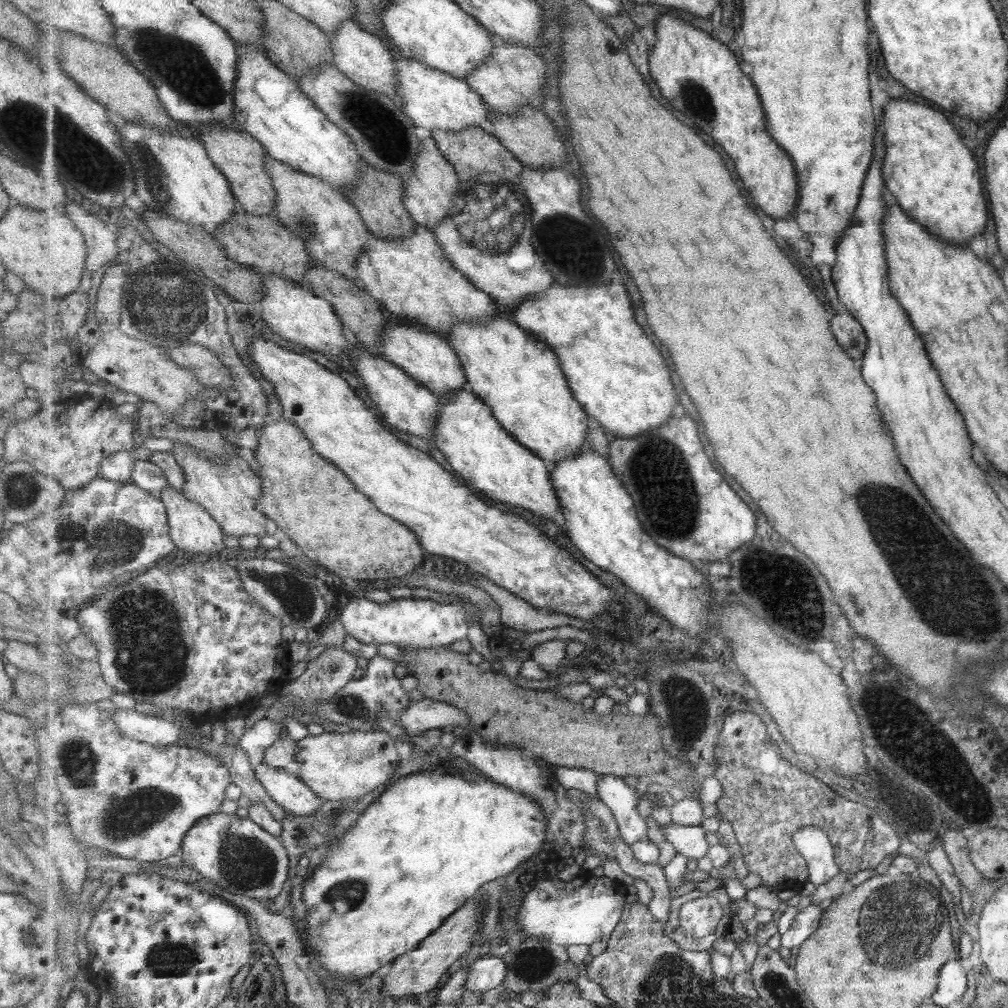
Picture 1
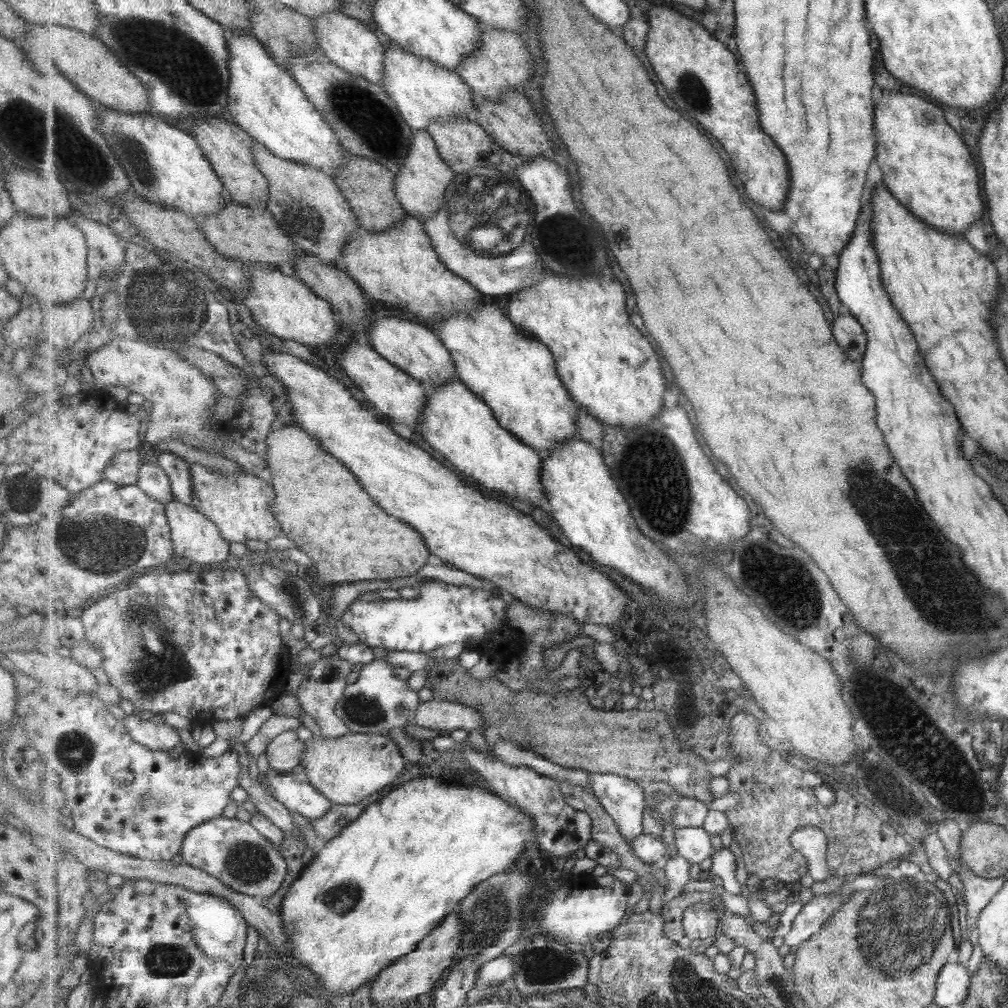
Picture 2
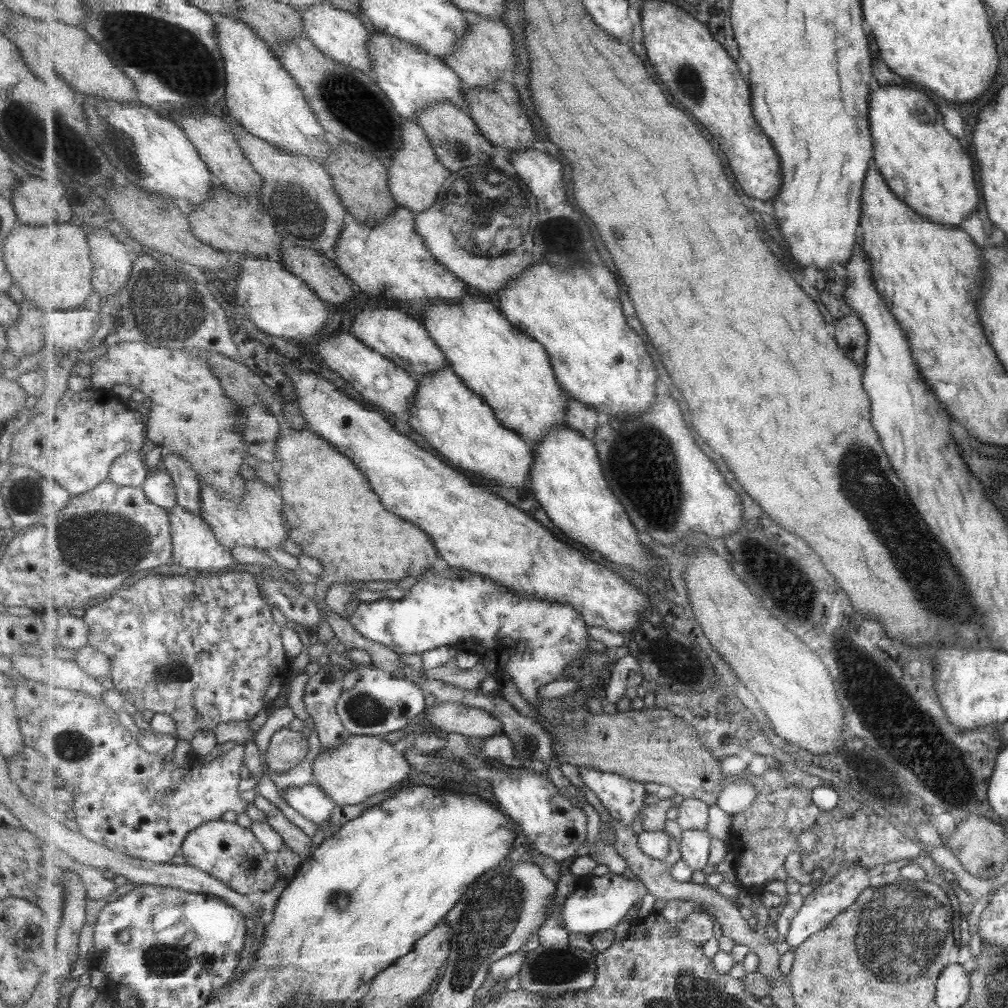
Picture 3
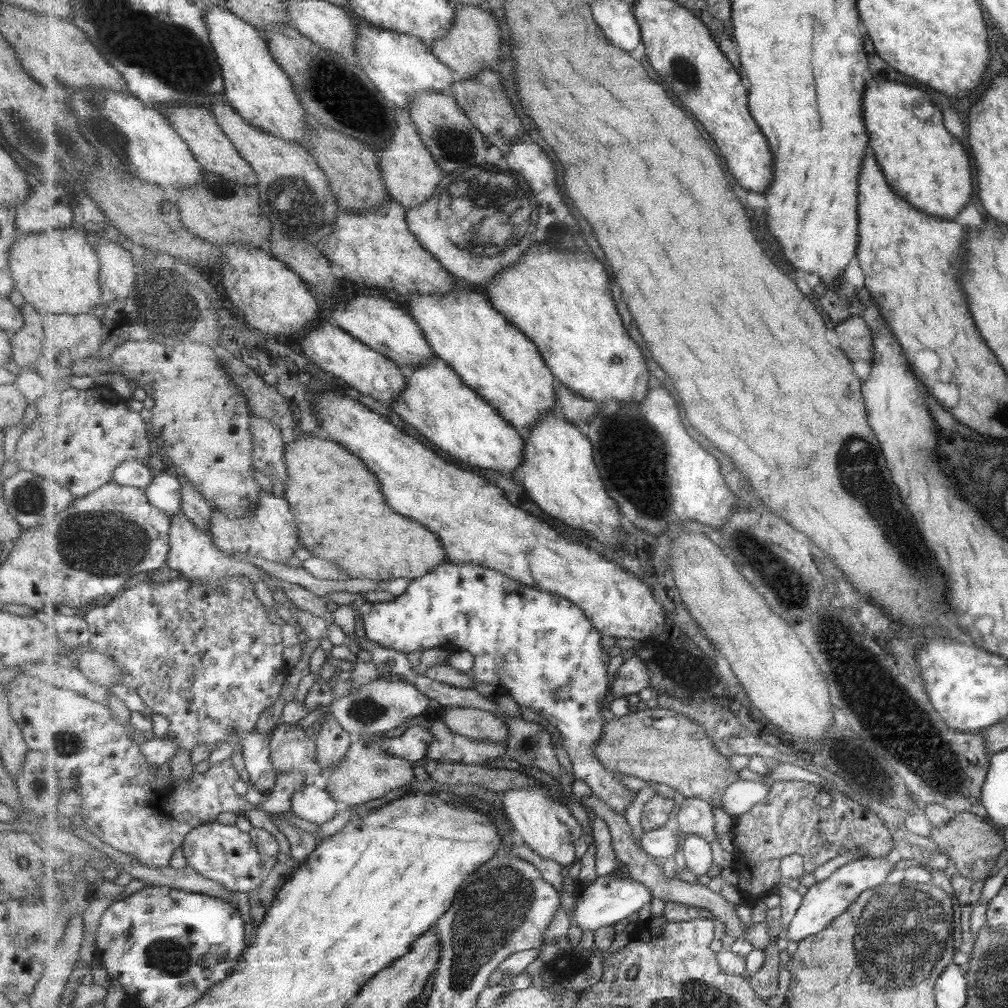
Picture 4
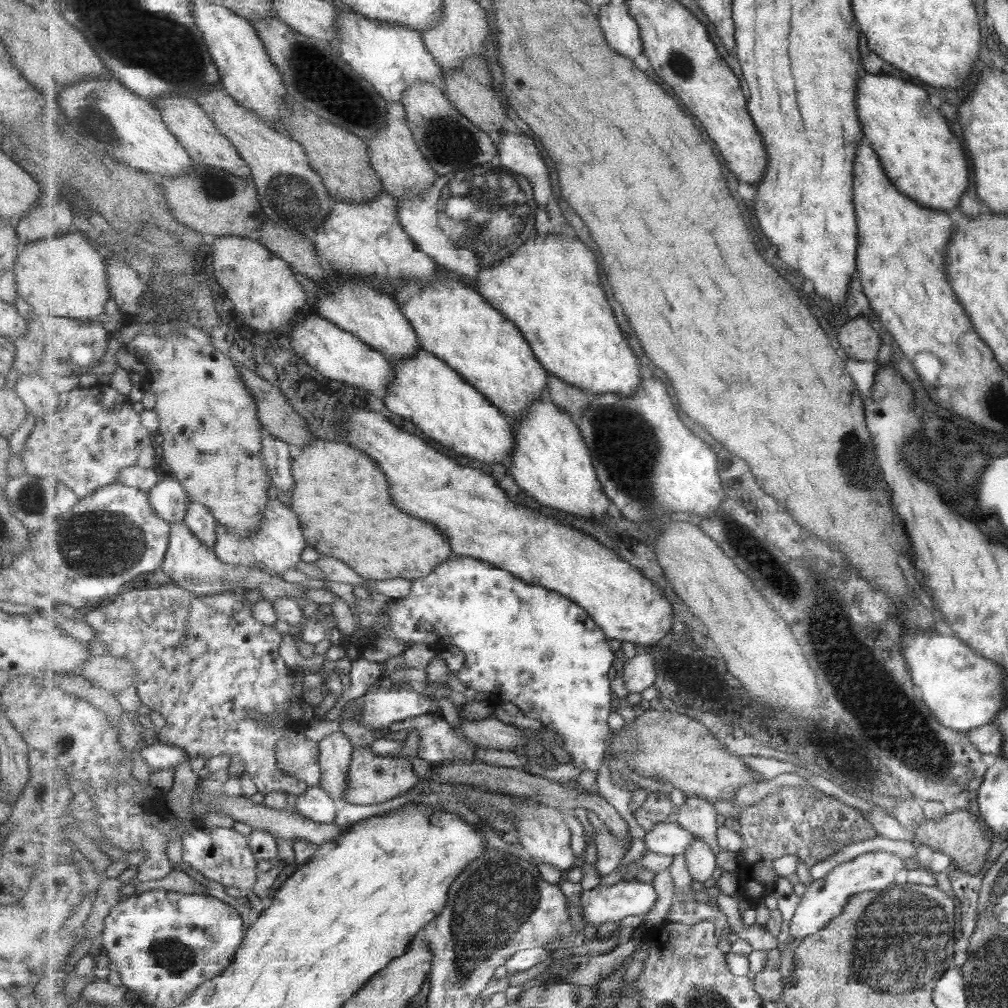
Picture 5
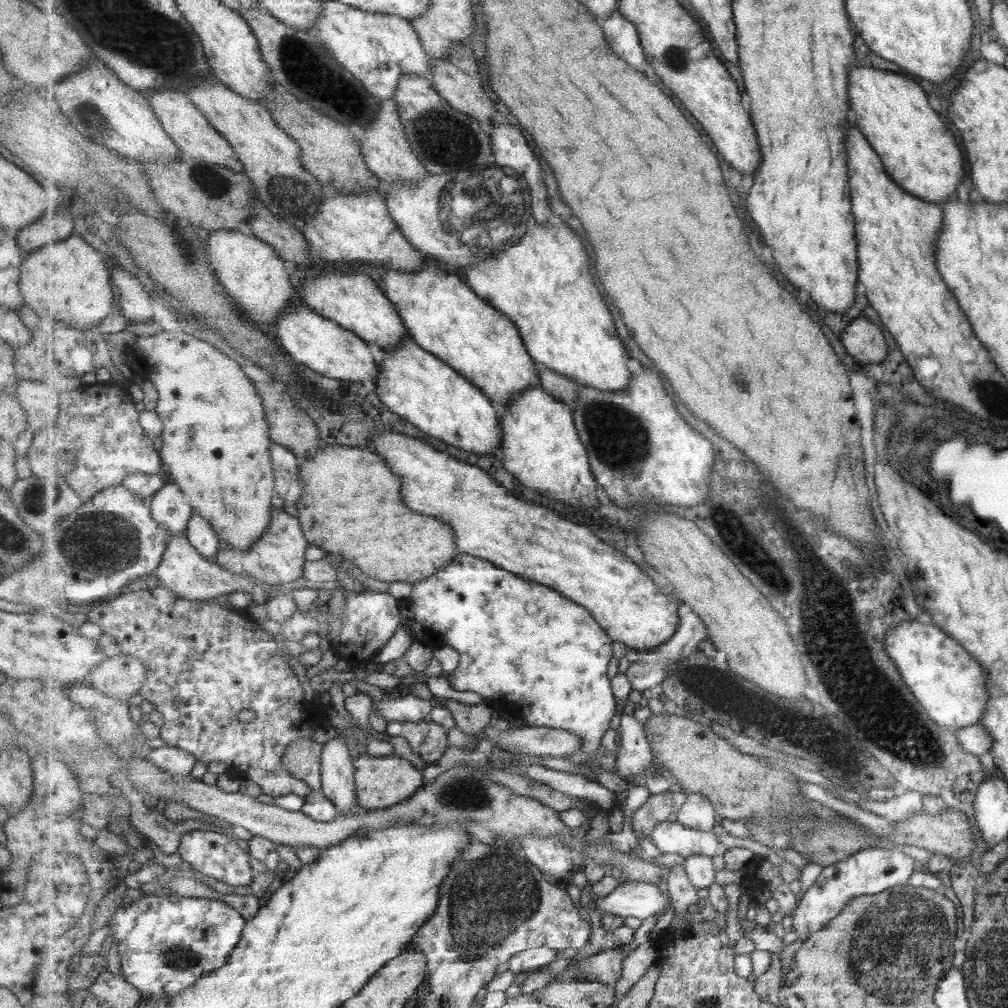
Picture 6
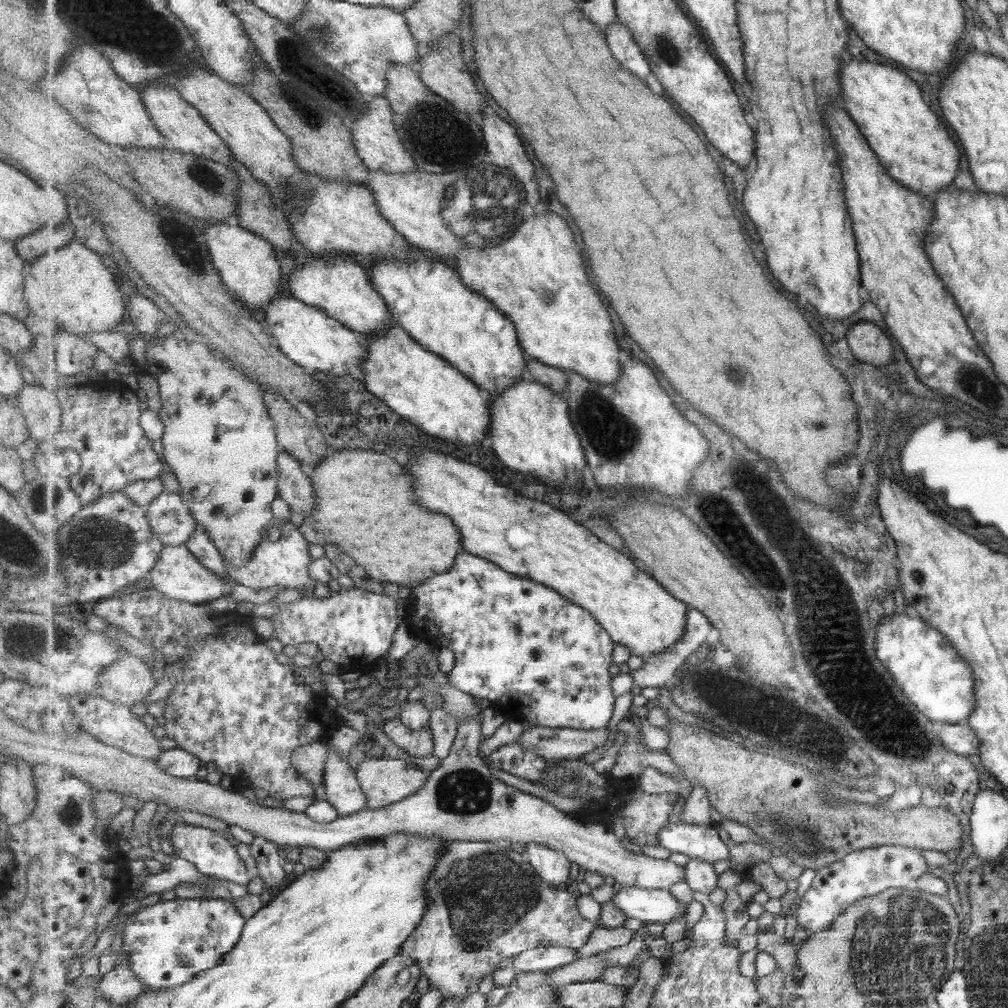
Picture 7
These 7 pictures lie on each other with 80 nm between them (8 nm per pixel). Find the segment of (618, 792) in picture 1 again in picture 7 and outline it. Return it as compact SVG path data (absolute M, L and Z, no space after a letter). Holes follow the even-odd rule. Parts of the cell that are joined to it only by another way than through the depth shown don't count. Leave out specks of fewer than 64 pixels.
M461 551L458 554L457 565L443 574L436 574L427 581L423 581L419 586L414 587L412 594L415 599L416 615L408 616L406 619L422 640L427 640L430 644L435 644L435 648L447 647L455 654L455 665L447 674L450 683L459 690L471 694L473 697L486 698L487 700L501 700L505 696L511 696L513 700L521 700L523 706L531 706L529 710L535 710L539 706L539 726L551 728L574 728L575 730L603 730L609 726L613 710L615 710L615 697L609 668L613 663L613 648L615 641L608 634L608 630L601 626L601 623L593 618L593 614L585 607L566 599L564 595L556 590L545 586L544 583L531 582L532 579L521 578L503 570L497 563L489 559L481 558L480 555L471 554L469 551Z

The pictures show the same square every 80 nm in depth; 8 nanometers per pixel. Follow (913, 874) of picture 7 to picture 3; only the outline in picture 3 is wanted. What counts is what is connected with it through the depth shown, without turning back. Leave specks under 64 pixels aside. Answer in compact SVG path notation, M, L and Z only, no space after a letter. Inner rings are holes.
M851 866L851 869L843 871L843 873L837 875L835 879L824 885L817 886L805 898L805 903L799 911L799 915L793 920L790 931L784 940L794 947L798 947L807 942L816 932L825 930L829 923L839 914L845 913L845 910L849 910L849 906L856 901L860 894L869 887L868 881L869 871L865 871L863 867Z

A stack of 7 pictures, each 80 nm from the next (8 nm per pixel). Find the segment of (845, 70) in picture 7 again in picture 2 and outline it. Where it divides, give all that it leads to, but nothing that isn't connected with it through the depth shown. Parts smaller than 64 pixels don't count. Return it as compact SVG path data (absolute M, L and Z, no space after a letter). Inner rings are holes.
M883 92L879 101L874 102L876 108L877 158L879 170L882 172L883 183L893 195L901 198L901 206L905 206L912 214L917 214L921 222L929 222L937 231L943 234L962 234L983 216L983 202L977 188L977 170L969 156L969 150L961 142L961 138L947 126L943 112L941 124L933 124L935 114L939 112L933 104L907 96L899 92Z

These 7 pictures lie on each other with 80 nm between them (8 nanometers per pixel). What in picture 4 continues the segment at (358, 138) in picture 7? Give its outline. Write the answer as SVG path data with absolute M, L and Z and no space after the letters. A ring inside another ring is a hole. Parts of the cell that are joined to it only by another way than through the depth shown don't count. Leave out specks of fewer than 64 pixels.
M399 108L397 112L398 131L389 143L389 147L381 149L380 167L392 198L405 208L417 208L431 200L441 180L447 176L448 172L441 168L433 153L429 152L428 147L425 146L410 111Z

